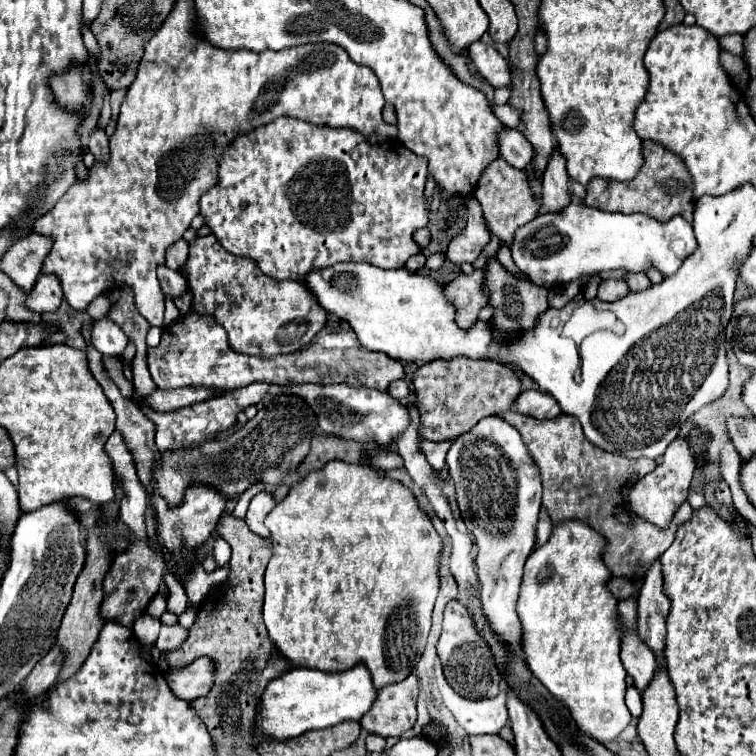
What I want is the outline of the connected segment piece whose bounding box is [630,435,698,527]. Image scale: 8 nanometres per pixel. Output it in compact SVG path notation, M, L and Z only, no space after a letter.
M684 435L676 437L664 457L662 457L662 463L648 475L644 475L632 489L630 489L630 503L632 503L632 509L634 513L638 513L640 517L644 517L646 521L652 521L656 523L658 527L666 527L670 521L672 521L672 515L674 511L686 501L688 497L688 489L690 489L690 481L692 481L692 475L696 471L696 455L692 453L690 449L690 443Z

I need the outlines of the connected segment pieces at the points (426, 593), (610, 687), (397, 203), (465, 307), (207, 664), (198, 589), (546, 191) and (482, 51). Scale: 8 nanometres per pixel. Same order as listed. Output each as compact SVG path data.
M330 461L322 469L310 471L304 479L298 479L298 483L290 487L288 495L268 513L266 527L272 533L274 555L266 569L264 623L266 623L270 639L276 643L280 653L296 667L312 667L312 669L322 669L322 671L342 671L342 669L354 667L356 663L364 663L374 675L374 685L378 689L406 679L418 665L418 659L426 647L428 631L432 625L432 609L440 591L438 561L442 553L442 537L434 529L428 513L418 505L416 495L408 487L404 487L400 481L386 477L382 471L374 469L372 465Z
M566 521L566 525L556 525L552 529L550 539L546 541L546 545L534 549L534 553L528 557L526 567L524 567L524 583L522 583L522 593L518 599L518 615L522 621L522 629L524 629L524 637L522 637L522 649L526 655L526 663L530 667L530 671L534 673L534 677L558 699L562 701L568 709L570 715L574 717L576 725L590 737L594 737L600 743L608 743L614 741L630 723L630 711L624 703L624 695L626 695L626 669L620 661L620 647L622 647L622 635L624 635L624 625L618 613L618 599L610 593L608 583L610 583L610 569L606 569L606 565L602 565L602 537L598 537L598 533L594 533L594 529L590 529L590 525L582 525L582 521Z
M280 117L266 127L254 129L248 135L240 135L234 139L234 143L228 147L228 151L220 159L220 167L218 167L220 181L216 187L212 187L200 197L200 209L202 209L202 215L206 217L206 225L212 229L212 233L218 237L220 245L226 251L230 251L232 255L256 259L262 273L280 281L282 279L302 281L302 277L306 277L310 269L326 269L336 263L372 263L382 269L398 269L398 267L404 267L412 255L422 251L422 247L412 239L412 235L416 229L426 227L428 223L428 211L426 211L426 199L424 199L426 167L428 167L428 161L424 157L410 153L406 147L402 147L398 139L390 139L384 145L370 145L360 133L352 129L318 127L306 121Z
M474 269L474 273L460 273L452 283L446 285L446 297L458 309L458 325L468 329L472 321L476 321L478 311L488 303L486 297L486 273L484 269Z
M200 657L184 669L170 669L166 673L166 681L178 699L194 701L210 693L214 687L214 669L214 661Z
M196 565L184 585L188 599L192 603L200 603L210 593L210 589L222 585L228 579L228 573L230 573L230 565L218 567L214 573L206 573L200 565Z
M556 147L554 153L550 155L548 167L544 169L542 175L542 203L552 211L564 209L572 199L568 197L568 173L566 173L566 157L560 155L560 149Z
M480 41L470 45L468 49L478 73L492 85L492 87L510 87L510 65L506 59L494 49Z

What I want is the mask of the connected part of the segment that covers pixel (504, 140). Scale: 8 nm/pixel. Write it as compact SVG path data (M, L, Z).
M506 129L498 137L498 145L502 149L500 151L502 159L508 161L516 169L524 169L532 159L530 141L526 141L526 137L522 137L522 133L518 133L516 129Z

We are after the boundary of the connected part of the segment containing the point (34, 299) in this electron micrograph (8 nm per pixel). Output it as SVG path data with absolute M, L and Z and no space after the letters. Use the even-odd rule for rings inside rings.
M40 275L34 289L28 295L26 305L32 311L46 313L46 311L56 311L62 301L62 283L54 275Z

